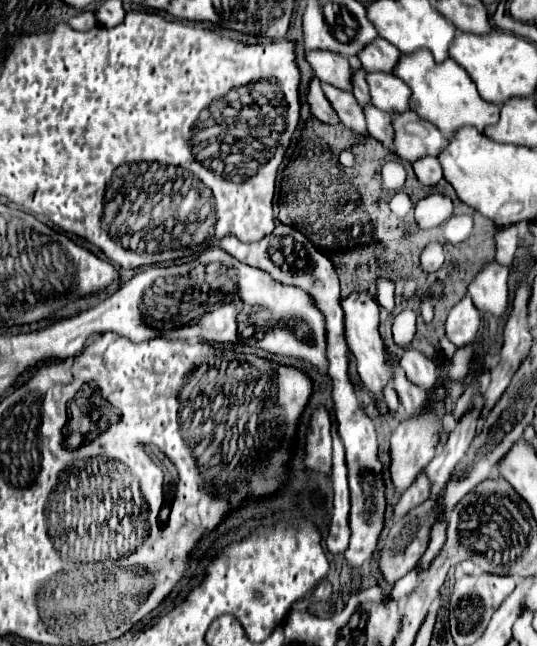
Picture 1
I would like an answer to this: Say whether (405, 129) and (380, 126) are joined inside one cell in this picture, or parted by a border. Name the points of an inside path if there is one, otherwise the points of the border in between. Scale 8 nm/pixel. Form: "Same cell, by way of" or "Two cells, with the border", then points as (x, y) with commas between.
Two cells, with the border (392, 114), (392, 126), (395, 130), (395, 138), (392, 141), (395, 144), (394, 157)

